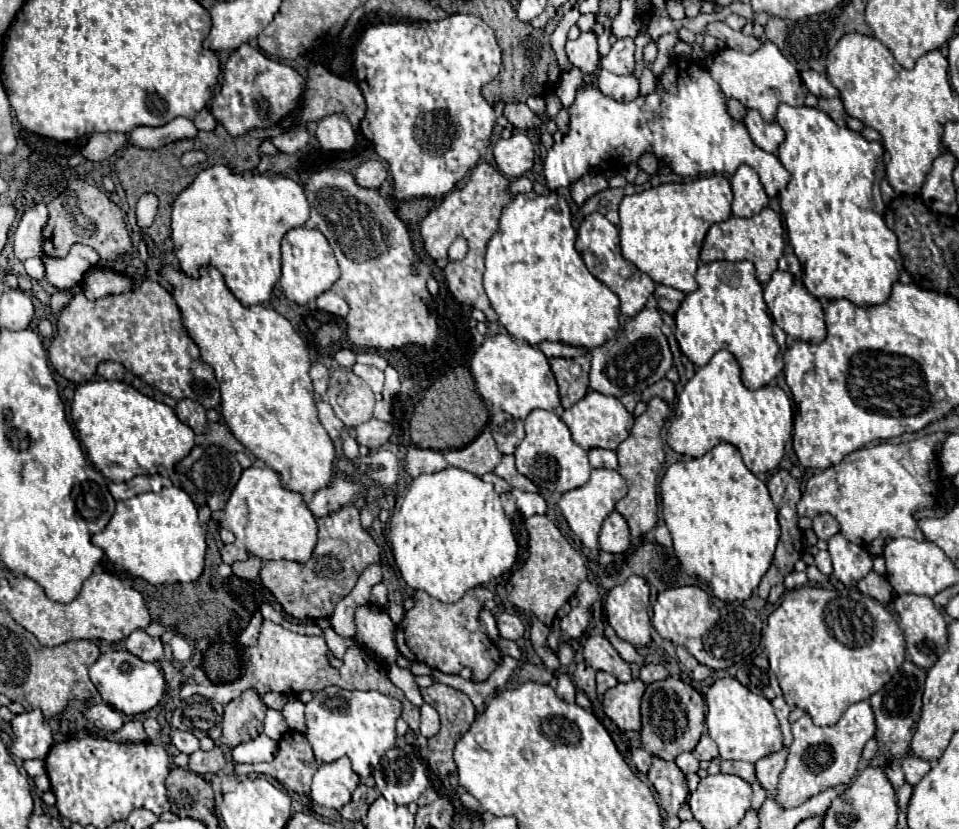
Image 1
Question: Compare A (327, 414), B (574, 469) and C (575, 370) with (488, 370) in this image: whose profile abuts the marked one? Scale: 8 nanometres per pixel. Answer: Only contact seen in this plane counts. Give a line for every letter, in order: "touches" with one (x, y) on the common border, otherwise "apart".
A: apart
B: touches (539, 408)
C: touches (555, 380)

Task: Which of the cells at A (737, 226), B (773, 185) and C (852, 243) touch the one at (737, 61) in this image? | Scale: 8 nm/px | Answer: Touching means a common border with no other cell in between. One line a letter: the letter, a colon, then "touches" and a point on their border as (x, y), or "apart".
A: apart
B: touches (716, 82)
C: touches (788, 105)

